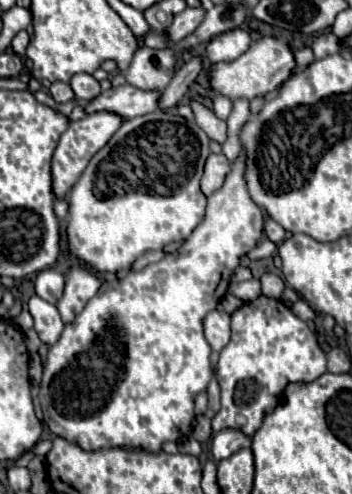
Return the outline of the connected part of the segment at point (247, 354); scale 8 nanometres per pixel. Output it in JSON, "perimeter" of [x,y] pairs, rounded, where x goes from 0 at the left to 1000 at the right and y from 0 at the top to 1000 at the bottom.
{"perimeter":[[[736,597],[719,609],[690,613],[656,638],[656,690],[628,706],[616,735],[616,775],[628,787],[628,828],[605,848],[605,872],[628,872],[639,864],[685,868],[702,885],[713,885],[747,856],[753,840],[781,828],[798,812],[810,783],[821,775],[884,775],[929,751],[929,723],[901,690],[901,674],[878,662],[878,654],[855,650],[832,630],[804,617],[793,605],[770,605]]]}

